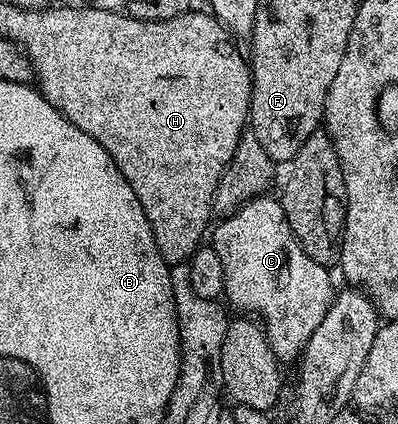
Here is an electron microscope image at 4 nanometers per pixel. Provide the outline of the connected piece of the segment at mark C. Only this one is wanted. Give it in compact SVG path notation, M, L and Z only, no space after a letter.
M270 198L253 199L245 203L239 211L225 216L219 222L222 224L213 228L215 231L212 246L224 265L225 302L238 310L235 312L257 317L266 332L266 339L272 345L272 353L283 364L293 364L305 349L308 337L316 333L316 325L324 321L324 313L328 313L334 300L336 286L330 280L331 272L328 268L312 261L312 257L304 253L300 241L296 241L292 225L288 225L288 217L284 217L281 202L277 198Z

